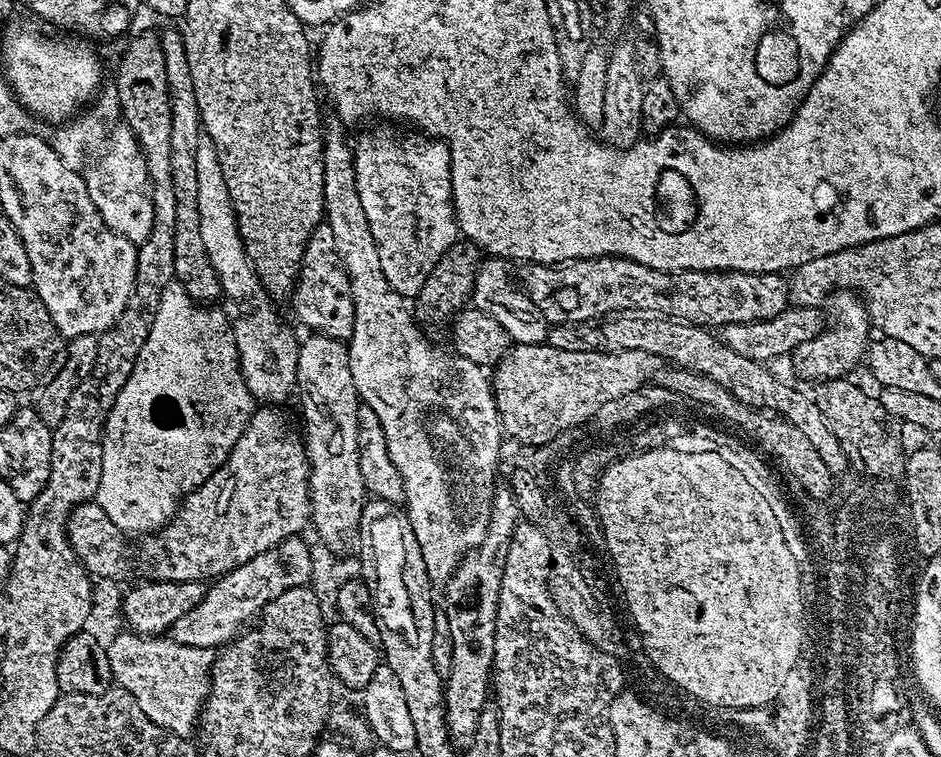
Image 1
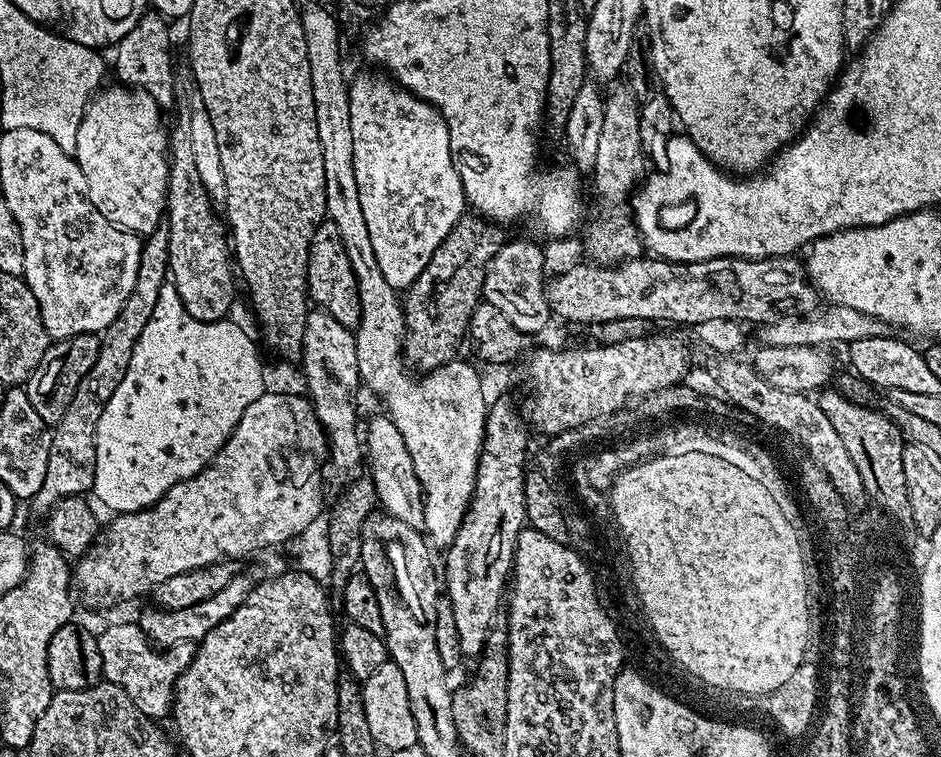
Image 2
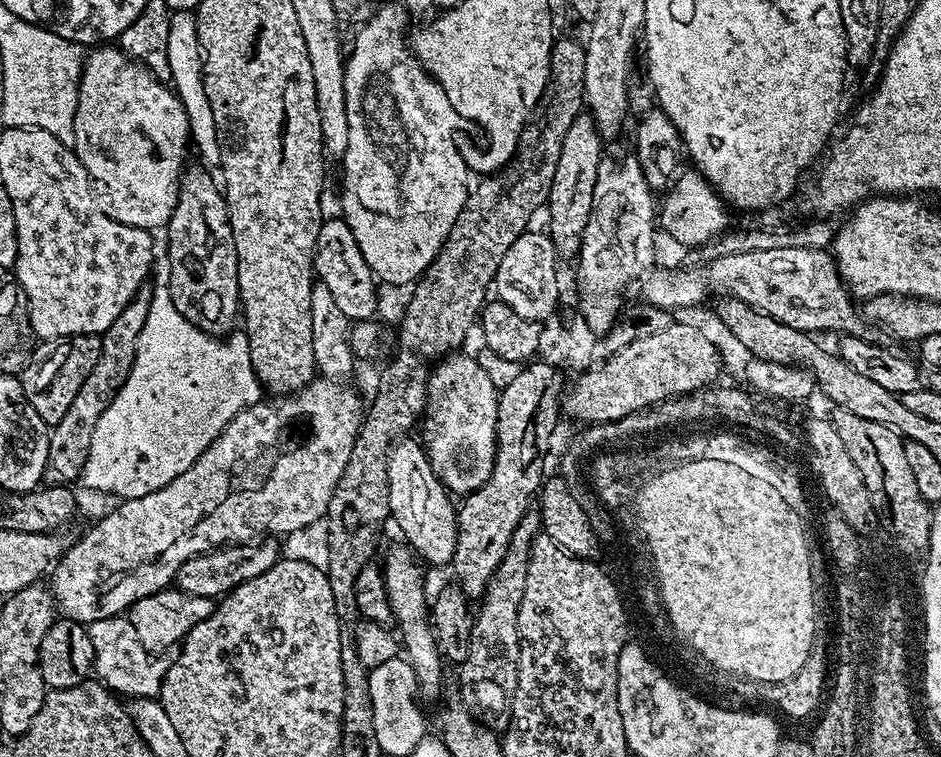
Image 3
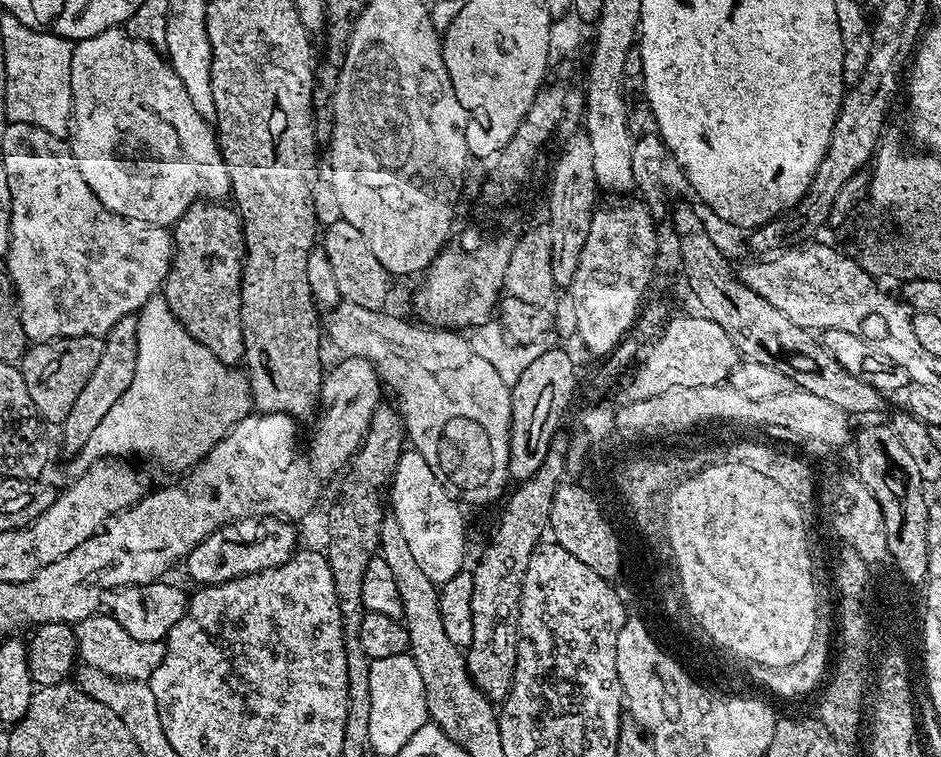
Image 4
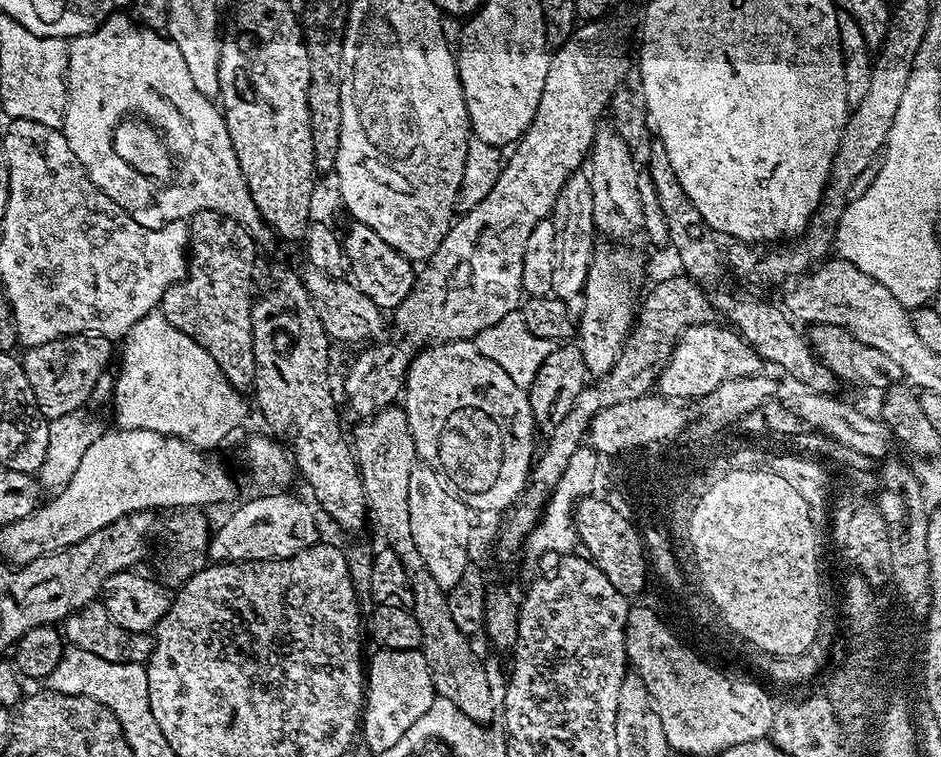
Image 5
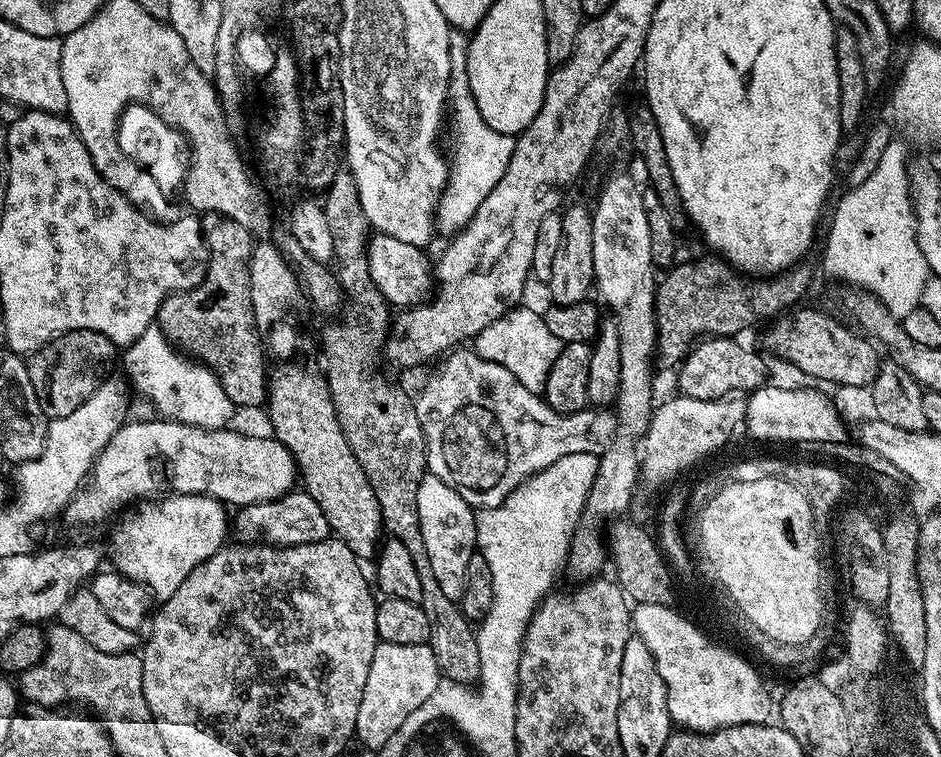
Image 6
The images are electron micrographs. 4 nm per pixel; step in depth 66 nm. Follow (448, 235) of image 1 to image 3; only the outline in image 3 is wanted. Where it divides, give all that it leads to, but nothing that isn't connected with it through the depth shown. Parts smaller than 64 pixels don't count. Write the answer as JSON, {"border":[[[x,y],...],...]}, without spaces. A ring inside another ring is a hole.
{"border":[[[388,2],[381,3],[380,7],[372,13],[371,16],[367,17],[359,25],[360,33],[356,36],[356,41],[353,42],[352,48],[350,44],[350,51],[346,56],[346,63],[344,65],[344,89],[346,90],[346,123],[350,128],[350,134],[348,138],[348,145],[344,151],[342,157],[342,165],[344,164],[344,212],[342,212],[342,219],[348,223],[350,230],[354,234],[354,238],[358,242],[358,246],[362,250],[362,258],[366,258],[366,262],[370,266],[373,277],[377,281],[385,280],[388,284],[408,284],[411,285],[413,282],[420,279],[423,276],[424,271],[429,268],[434,262],[434,258],[440,252],[441,246],[444,244],[444,239],[450,234],[450,226],[454,226],[454,218],[458,218],[458,214],[462,210],[462,206],[466,202],[468,193],[470,191],[470,183],[468,184],[468,168],[464,165],[464,156],[460,153],[460,148],[456,145],[456,123],[461,123],[462,117],[459,112],[457,112],[455,106],[450,102],[450,98],[446,94],[446,90],[442,90],[442,86],[437,80],[433,80],[430,73],[425,70],[423,64],[416,59],[413,49],[410,47],[409,41],[404,41],[404,31],[408,28],[408,12],[400,4],[388,4]]]}

